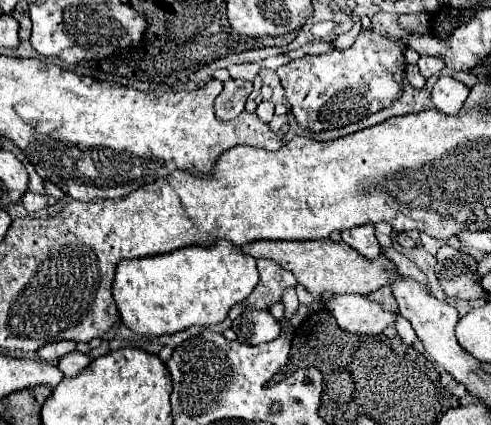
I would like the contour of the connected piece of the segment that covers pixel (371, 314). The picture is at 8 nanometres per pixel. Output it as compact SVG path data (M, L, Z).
M334 295L326 301L326 309L332 311L342 329L358 335L380 335L396 319L394 313L384 311L362 295Z

